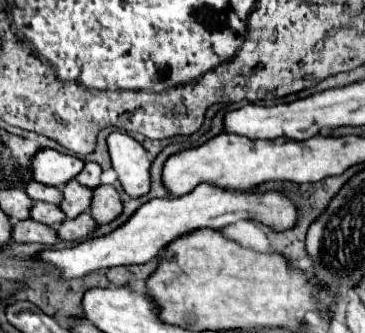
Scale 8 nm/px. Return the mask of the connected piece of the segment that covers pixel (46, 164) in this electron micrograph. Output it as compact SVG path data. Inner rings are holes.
M41 149L33 157L33 177L39 183L61 187L63 183L75 179L81 173L83 165L85 163L77 157L63 155L53 149Z

